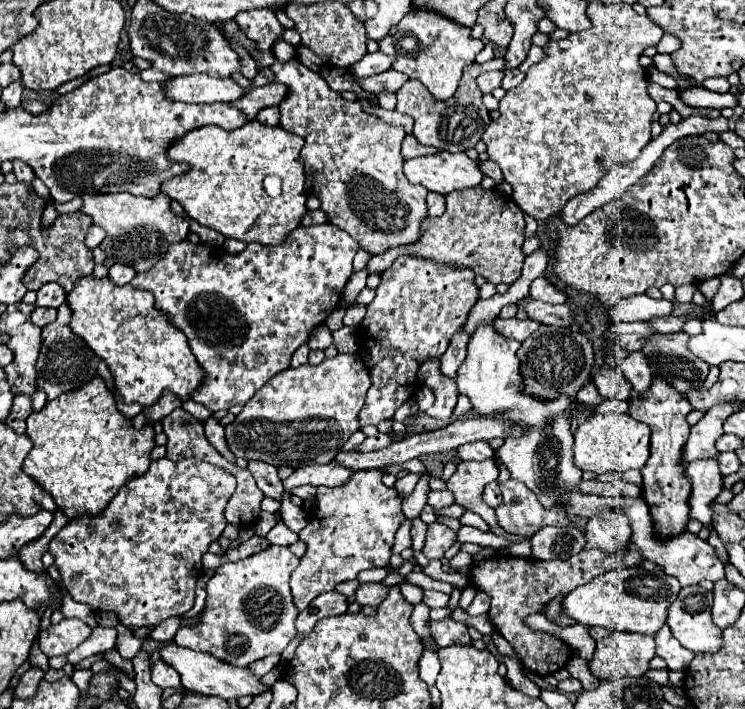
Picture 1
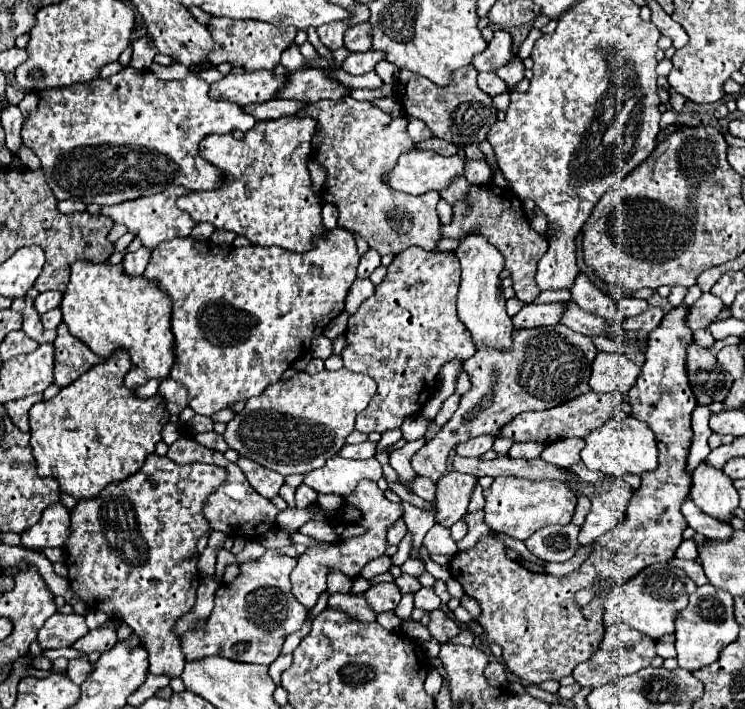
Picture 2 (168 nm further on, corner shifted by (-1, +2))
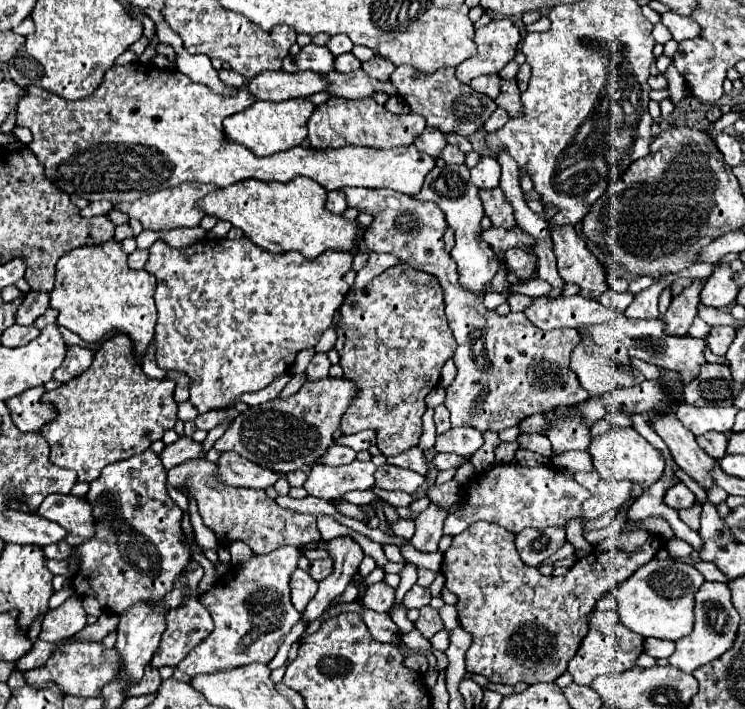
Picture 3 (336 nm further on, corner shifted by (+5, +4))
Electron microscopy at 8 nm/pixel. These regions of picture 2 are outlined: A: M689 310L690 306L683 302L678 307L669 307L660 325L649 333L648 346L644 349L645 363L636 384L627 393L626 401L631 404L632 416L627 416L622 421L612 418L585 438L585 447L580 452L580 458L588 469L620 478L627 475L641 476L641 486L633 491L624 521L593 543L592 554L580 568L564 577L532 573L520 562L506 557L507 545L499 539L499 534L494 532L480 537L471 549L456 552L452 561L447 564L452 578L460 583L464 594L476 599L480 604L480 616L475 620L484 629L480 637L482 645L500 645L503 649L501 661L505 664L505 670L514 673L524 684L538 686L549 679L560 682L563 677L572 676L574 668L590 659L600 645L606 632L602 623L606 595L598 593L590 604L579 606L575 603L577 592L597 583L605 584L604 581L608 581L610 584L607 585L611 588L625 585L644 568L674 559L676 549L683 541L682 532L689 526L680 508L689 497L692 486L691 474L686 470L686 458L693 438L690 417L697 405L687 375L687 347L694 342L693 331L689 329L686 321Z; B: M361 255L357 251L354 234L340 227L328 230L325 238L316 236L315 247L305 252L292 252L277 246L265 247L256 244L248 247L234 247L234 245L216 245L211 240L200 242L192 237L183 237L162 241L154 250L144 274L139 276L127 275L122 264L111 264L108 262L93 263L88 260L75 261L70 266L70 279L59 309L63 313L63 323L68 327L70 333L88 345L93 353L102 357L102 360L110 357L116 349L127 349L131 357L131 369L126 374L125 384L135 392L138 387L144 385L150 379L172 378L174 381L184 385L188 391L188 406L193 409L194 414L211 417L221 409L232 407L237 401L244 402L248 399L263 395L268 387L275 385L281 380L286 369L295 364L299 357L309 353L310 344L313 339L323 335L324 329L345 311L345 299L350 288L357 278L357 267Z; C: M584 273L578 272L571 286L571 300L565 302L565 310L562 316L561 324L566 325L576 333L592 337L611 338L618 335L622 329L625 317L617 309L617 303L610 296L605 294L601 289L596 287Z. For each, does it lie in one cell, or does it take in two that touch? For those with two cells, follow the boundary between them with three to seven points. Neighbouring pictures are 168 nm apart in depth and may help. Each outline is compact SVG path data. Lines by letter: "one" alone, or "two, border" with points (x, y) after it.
A: two, border (632, 416), (650, 429), (657, 449), (657, 466), (641, 476)
B: two, border (144, 274), (147, 278), (153, 279), (170, 300), (172, 364), (168, 370), (169, 377)
C: two, border (571, 300), (581, 308), (604, 318), (608, 322), (608, 330), (613, 335)

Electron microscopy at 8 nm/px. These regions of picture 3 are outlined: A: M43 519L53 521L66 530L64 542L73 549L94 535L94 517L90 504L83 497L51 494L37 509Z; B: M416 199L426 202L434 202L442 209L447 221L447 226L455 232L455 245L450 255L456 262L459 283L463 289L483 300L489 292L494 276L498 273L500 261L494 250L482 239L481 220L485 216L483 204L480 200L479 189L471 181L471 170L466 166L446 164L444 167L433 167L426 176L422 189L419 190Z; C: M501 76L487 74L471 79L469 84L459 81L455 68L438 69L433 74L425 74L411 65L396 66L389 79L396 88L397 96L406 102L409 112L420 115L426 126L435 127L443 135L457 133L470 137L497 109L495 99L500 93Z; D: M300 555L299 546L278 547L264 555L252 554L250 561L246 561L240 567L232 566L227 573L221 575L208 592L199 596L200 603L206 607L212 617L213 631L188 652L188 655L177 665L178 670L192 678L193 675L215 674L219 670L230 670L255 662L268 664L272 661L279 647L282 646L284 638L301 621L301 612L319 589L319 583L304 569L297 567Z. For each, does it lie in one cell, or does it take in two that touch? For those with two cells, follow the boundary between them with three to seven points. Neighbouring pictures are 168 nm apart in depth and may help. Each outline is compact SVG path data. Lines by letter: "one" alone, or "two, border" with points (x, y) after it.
A: one
B: one
C: two, border (469, 83), (475, 90), (487, 94), (494, 100)
D: two, border (297, 567), (289, 576), (288, 586), (291, 603), (300, 612)

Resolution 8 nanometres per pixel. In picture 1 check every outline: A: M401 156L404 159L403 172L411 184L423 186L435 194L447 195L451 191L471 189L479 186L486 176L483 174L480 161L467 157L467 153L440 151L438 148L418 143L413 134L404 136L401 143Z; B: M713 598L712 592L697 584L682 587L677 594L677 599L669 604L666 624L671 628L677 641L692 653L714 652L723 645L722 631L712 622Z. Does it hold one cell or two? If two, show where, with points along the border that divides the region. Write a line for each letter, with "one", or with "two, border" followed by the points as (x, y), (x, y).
A: two, border (440, 151), (415, 156), (404, 161)
B: one

